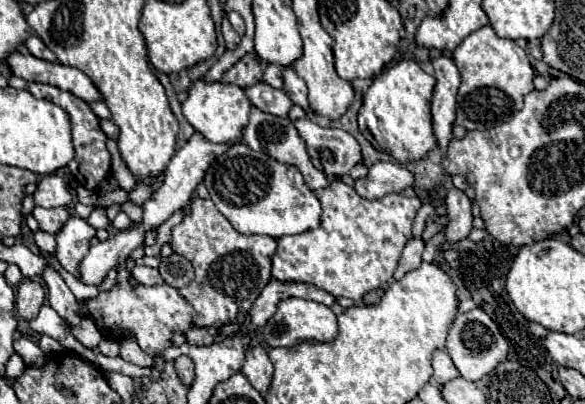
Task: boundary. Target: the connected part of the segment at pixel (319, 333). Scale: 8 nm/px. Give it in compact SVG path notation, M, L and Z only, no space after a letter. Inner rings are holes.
M291 297L291 299L285 299L279 303L275 315L265 323L261 333L263 333L263 339L269 345L269 349L275 349L275 347L293 347L293 345L299 345L301 341L331 343L339 335L339 325L337 325L335 313L329 307L325 307L323 303Z

